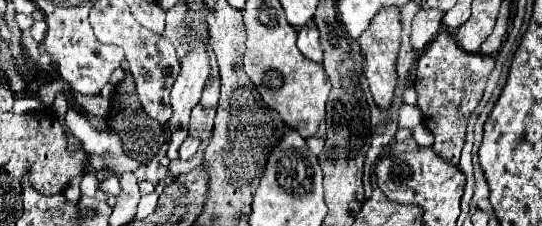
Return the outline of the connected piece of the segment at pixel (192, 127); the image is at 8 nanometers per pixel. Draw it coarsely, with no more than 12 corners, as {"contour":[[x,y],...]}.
{"contour":[[197,105],[191,111],[189,135],[207,139],[215,109]]}

